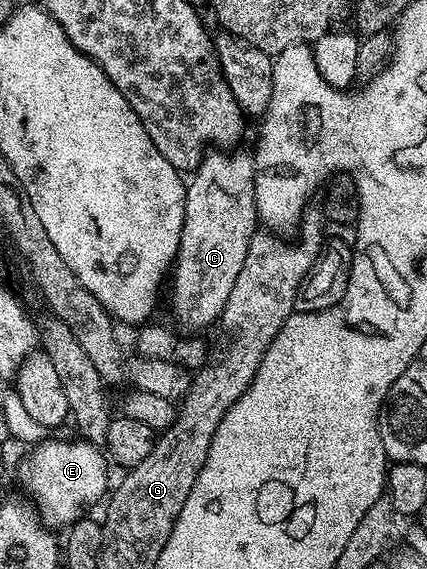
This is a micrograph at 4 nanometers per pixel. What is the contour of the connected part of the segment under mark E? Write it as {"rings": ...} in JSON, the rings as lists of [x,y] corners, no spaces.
{"rings":[[[82,438],[76,440],[44,442],[18,466],[18,480],[30,494],[29,499],[36,505],[39,517],[49,529],[62,530],[77,522],[87,511],[84,509],[105,497],[110,486],[110,464],[105,453],[95,443]]]}

